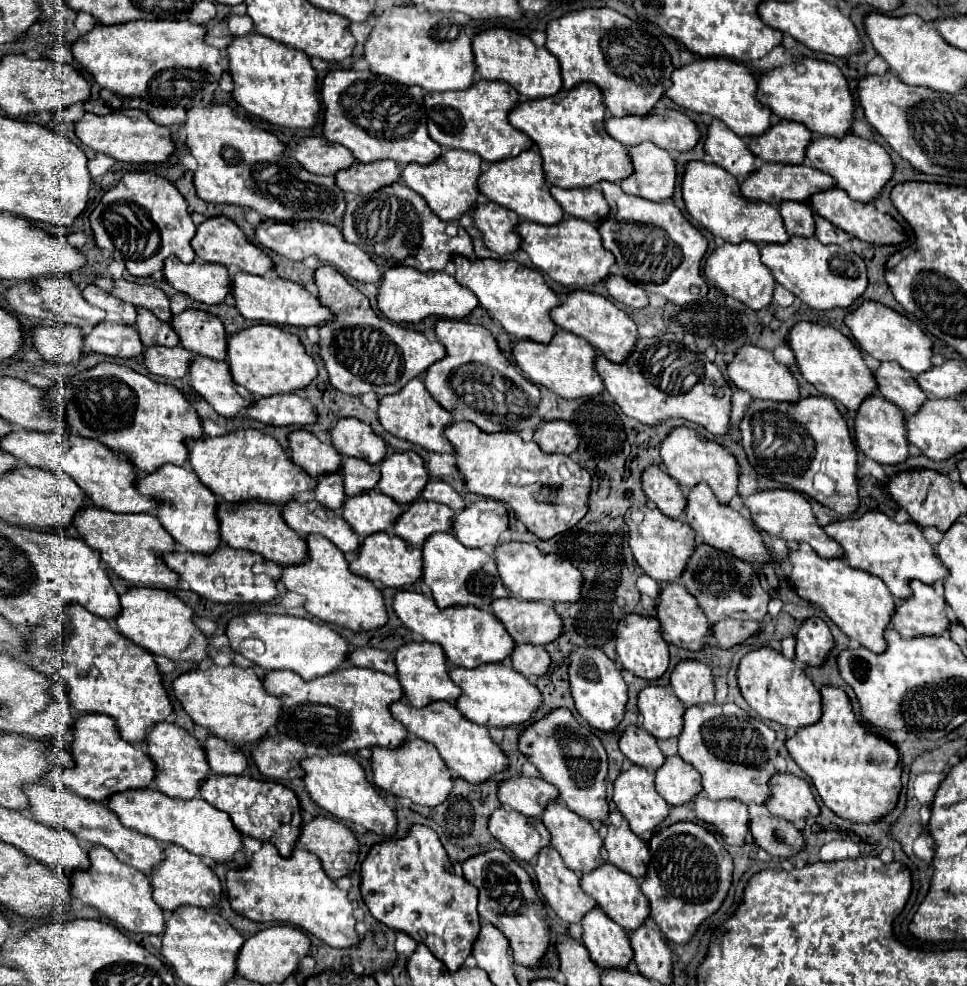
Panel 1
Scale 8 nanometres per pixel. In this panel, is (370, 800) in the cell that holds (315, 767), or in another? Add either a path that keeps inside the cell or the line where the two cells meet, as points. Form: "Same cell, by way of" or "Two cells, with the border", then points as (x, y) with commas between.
Same cell, by way of (333, 791)

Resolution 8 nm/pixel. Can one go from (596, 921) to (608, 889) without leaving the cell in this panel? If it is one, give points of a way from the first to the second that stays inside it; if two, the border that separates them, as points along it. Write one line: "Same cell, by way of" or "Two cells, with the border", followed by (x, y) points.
Two cells, with the border (597, 906), (629, 934)

